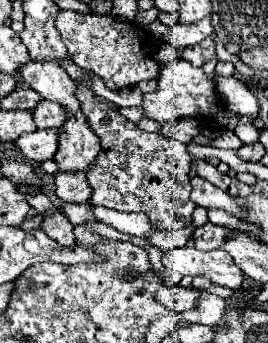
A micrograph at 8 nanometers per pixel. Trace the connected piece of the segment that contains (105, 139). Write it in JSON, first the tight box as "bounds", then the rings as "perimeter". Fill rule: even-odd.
{"bounds":[76,87,194,229],"perimeter":[[[92,87],[76,93],[82,111],[100,137],[100,153],[92,167],[88,167],[88,181],[92,183],[92,203],[120,211],[142,211],[158,229],[182,229],[190,225],[194,203],[190,199],[190,163],[188,145],[166,137],[162,133],[146,133],[134,121],[128,121],[116,107],[96,101]]]}

